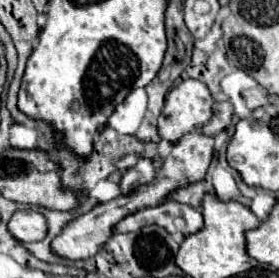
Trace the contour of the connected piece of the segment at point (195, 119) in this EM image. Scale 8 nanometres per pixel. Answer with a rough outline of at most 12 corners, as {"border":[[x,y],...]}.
{"border":[[201,80],[175,86],[159,136],[177,142],[203,128],[213,98]]}

